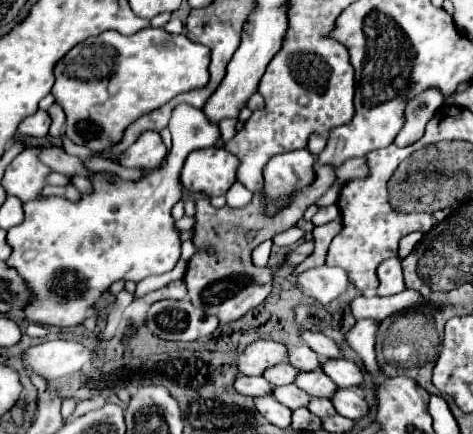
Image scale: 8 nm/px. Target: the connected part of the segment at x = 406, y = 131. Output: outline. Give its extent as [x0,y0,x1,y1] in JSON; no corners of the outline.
[395,88,447,146]

